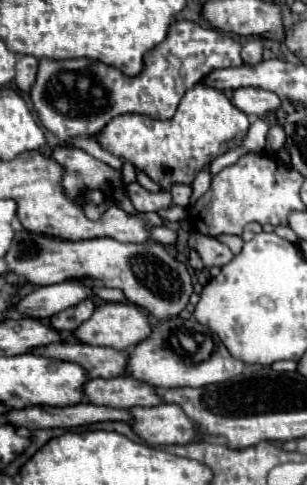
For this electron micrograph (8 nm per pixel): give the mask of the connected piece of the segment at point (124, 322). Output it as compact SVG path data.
M104 303L96 307L96 313L88 321L84 321L84 325L80 325L80 329L76 331L76 337L88 345L102 345L102 347L126 351L126 349L136 347L140 341L148 339L152 335L152 329L154 327L150 323L148 311L132 303Z

